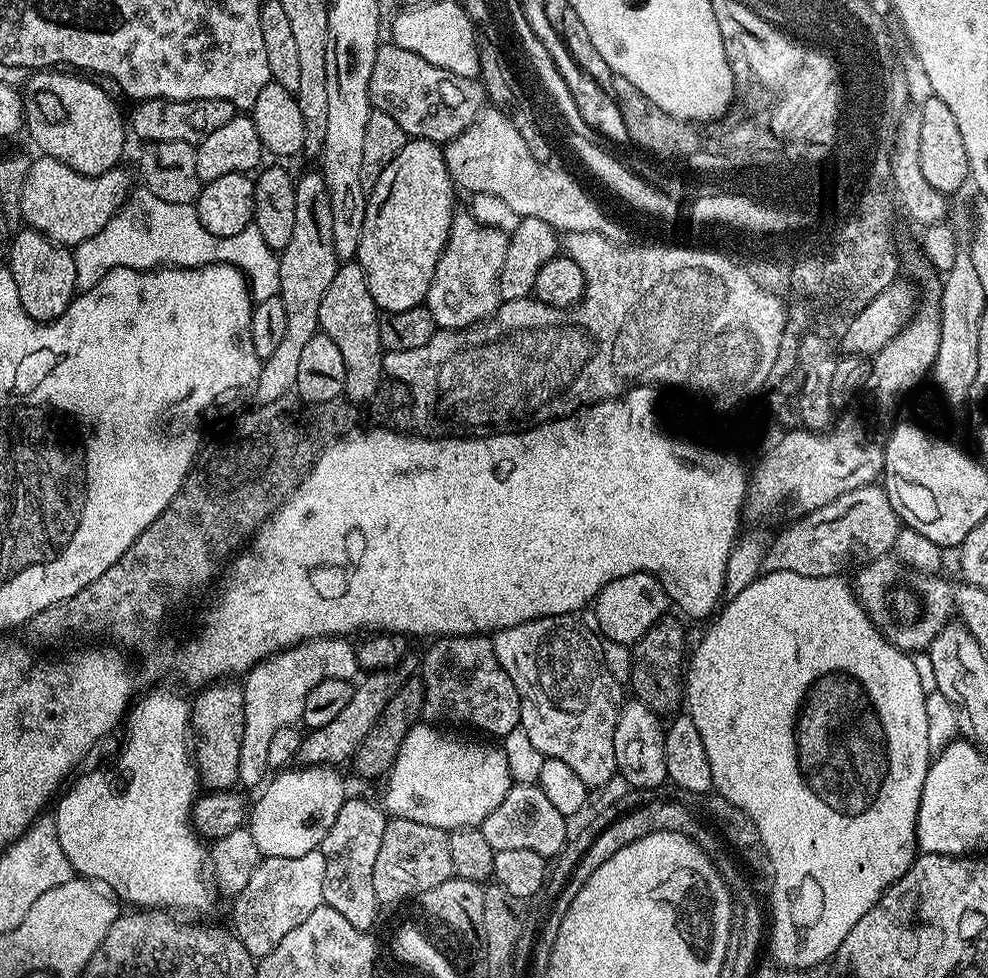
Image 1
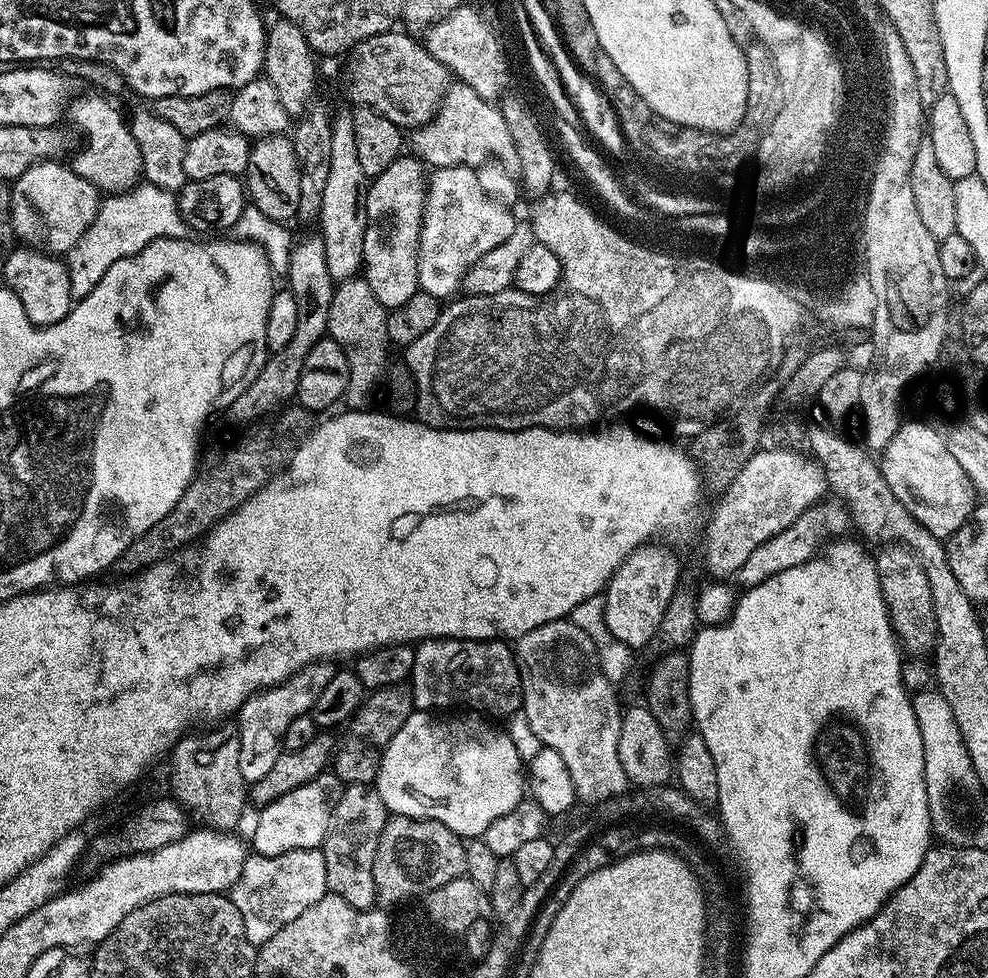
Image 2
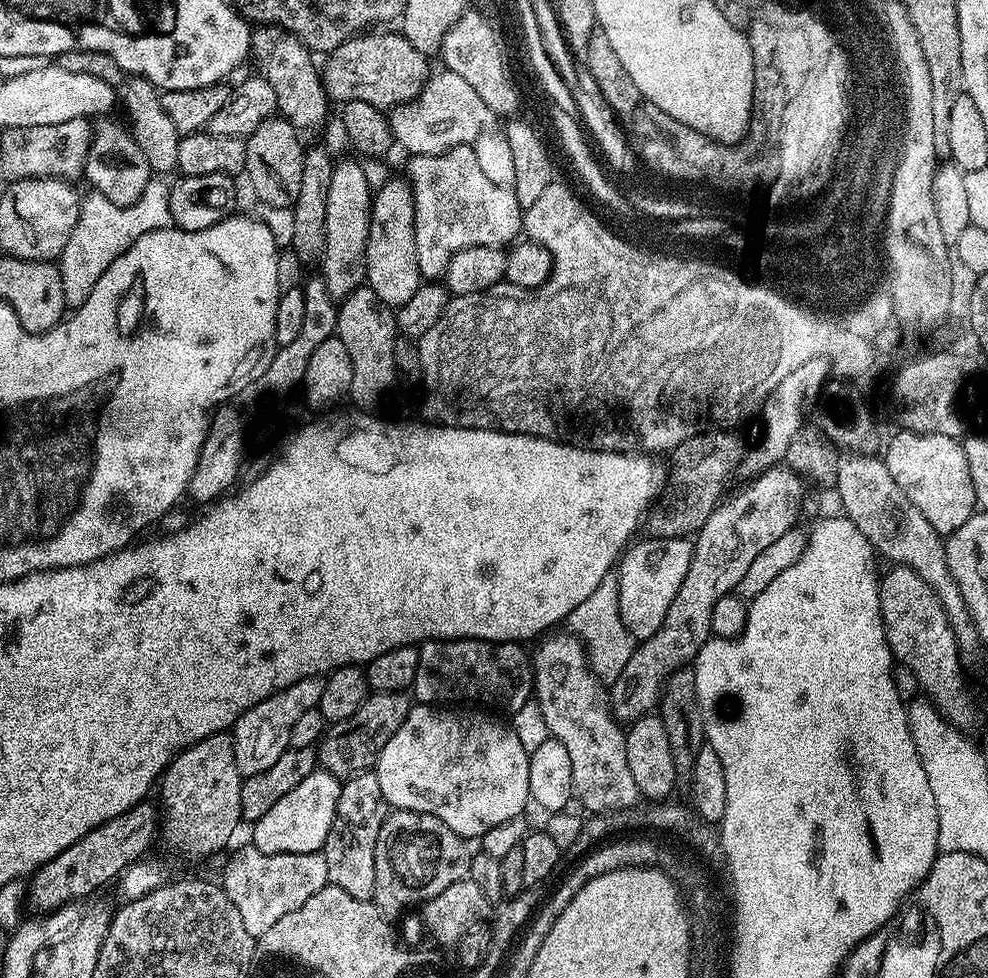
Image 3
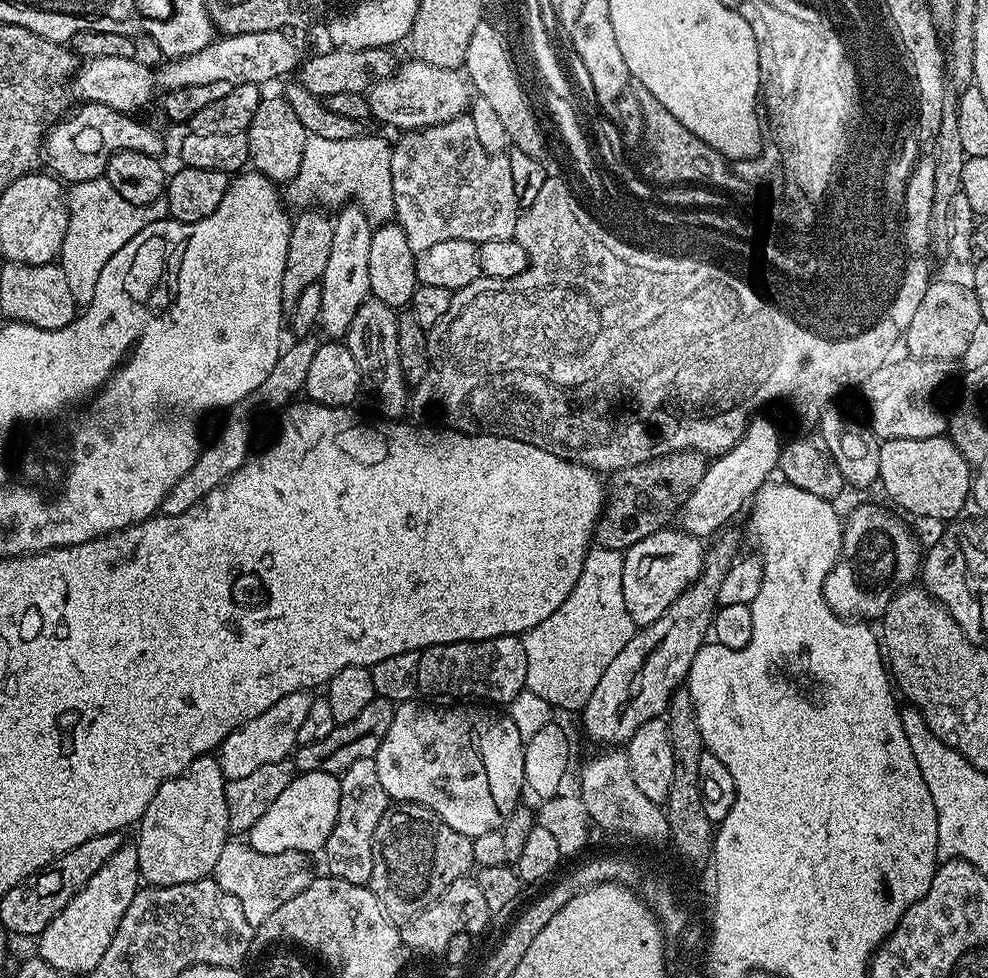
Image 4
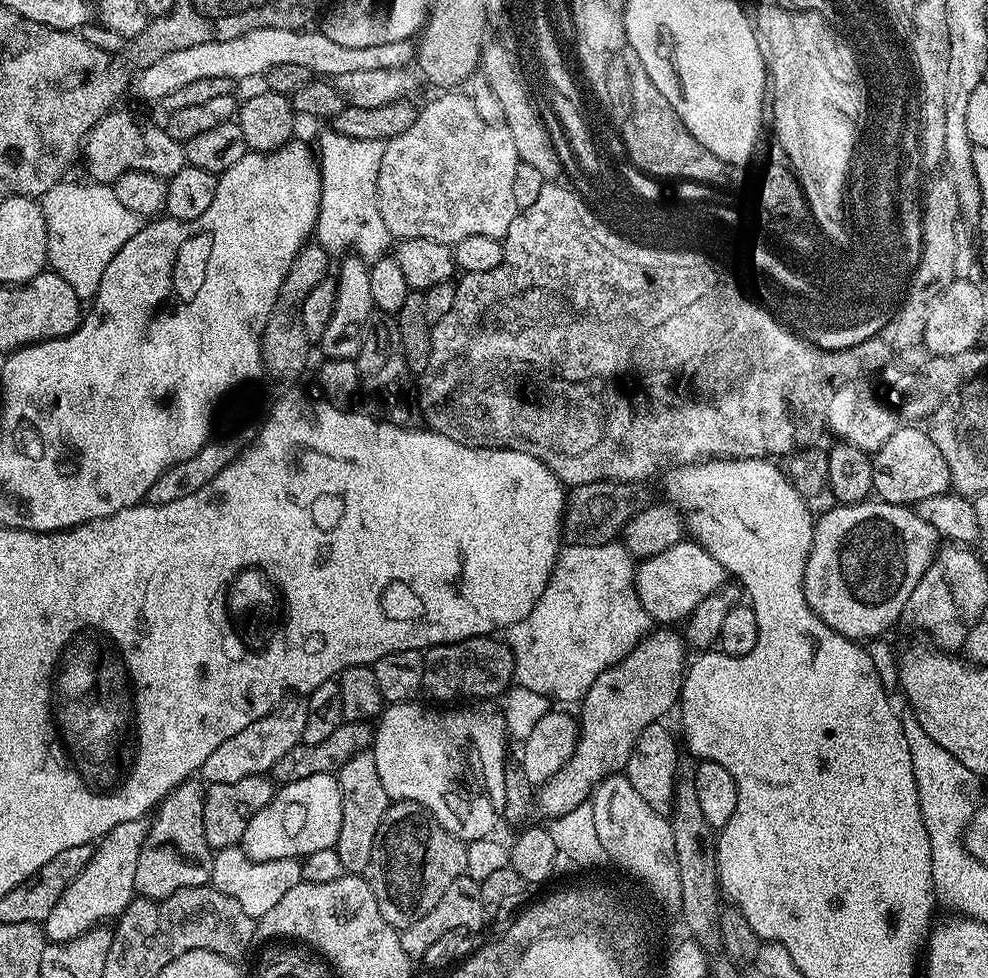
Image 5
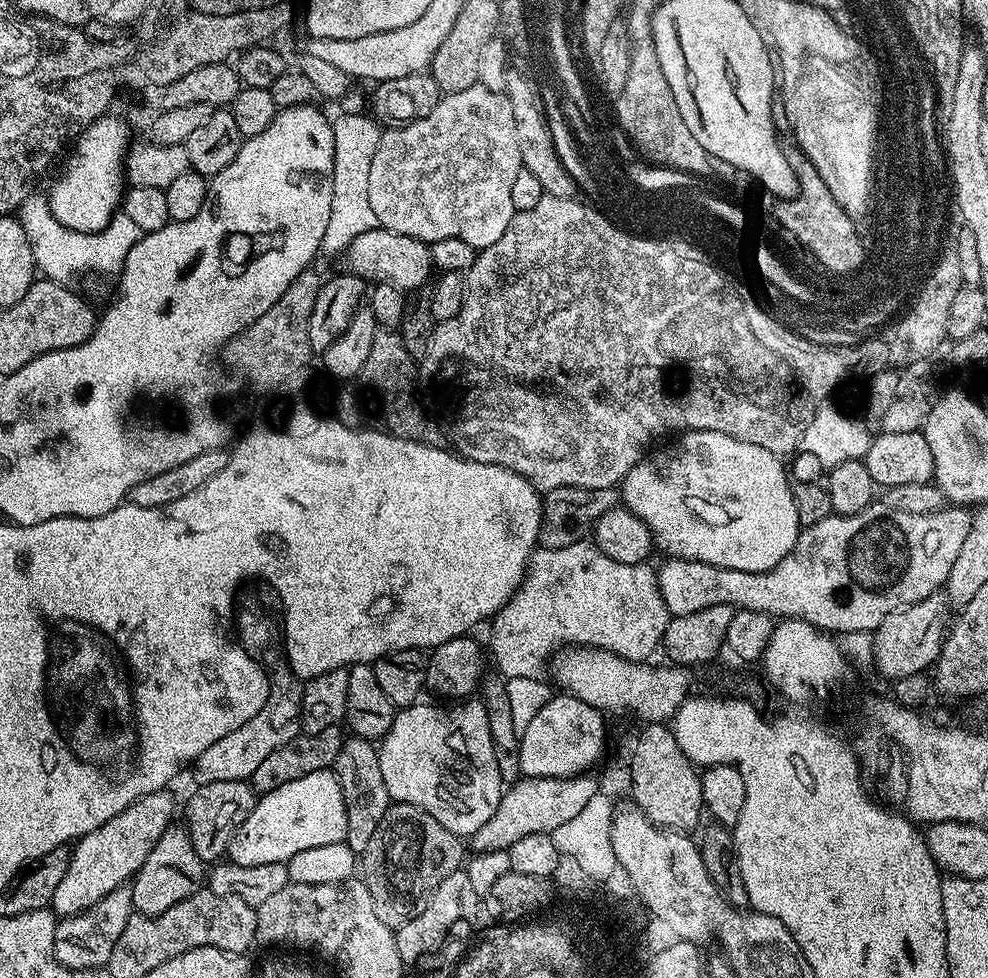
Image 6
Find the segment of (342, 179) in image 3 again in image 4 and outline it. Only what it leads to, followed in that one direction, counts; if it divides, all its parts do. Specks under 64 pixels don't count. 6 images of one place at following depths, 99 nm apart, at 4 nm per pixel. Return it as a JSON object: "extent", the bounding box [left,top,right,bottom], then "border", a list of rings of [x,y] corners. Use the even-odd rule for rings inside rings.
{"extent":[318,202,374,338],"border":[[[348,202],[337,216],[334,216],[334,243],[330,250],[330,259],[326,262],[324,277],[318,282],[322,290],[322,310],[318,321],[319,331],[324,331],[328,338],[347,337],[350,330],[350,322],[354,322],[354,314],[358,314],[358,306],[362,306],[370,299],[370,242],[374,225],[368,219],[368,215],[360,209],[359,204]]]}

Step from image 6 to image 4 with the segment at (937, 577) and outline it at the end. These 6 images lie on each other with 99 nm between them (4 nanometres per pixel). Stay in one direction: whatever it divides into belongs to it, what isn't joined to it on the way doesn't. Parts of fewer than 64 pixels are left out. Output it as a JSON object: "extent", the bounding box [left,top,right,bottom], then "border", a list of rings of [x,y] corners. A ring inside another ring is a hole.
{"extent":[622,504,922,626],"border":[[[864,504],[861,508],[853,510],[843,521],[844,533],[842,534],[842,546],[840,557],[830,570],[830,574],[824,583],[824,597],[830,606],[830,610],[838,616],[845,618],[859,618],[864,622],[872,622],[872,619],[883,617],[886,606],[897,596],[903,588],[909,587],[912,580],[917,579],[922,568],[922,548],[916,545],[912,532],[896,516],[891,516],[882,508],[874,508]],[[669,526],[634,542],[624,552],[622,566],[622,598],[626,598],[626,610],[637,626],[643,626],[662,618],[666,610],[690,585],[700,577],[704,566],[701,537],[691,536]]]}

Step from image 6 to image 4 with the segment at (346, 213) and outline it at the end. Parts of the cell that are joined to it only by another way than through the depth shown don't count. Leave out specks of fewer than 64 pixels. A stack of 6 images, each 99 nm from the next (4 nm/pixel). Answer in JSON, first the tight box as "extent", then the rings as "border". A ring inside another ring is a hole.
{"extent":[290,134,395,225],"border":[[[361,134],[350,138],[335,140],[334,138],[318,138],[309,136],[306,150],[302,154],[302,166],[298,170],[296,179],[291,181],[290,188],[296,191],[300,200],[340,200],[352,201],[359,204],[360,209],[368,215],[373,225],[387,224],[395,217],[394,186],[392,185],[392,144],[384,141],[380,136]]]}

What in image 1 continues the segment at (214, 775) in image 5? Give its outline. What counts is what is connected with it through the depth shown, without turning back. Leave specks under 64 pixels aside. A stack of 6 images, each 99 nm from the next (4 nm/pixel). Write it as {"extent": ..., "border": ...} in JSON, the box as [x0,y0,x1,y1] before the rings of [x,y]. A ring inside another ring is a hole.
{"extent":[239,636,361,785],"border":[[[342,636],[303,640],[292,648],[275,652],[265,663],[255,664],[242,680],[244,734],[240,751],[239,783],[259,785],[265,779],[264,772],[269,771],[270,742],[274,739],[274,733],[282,730],[282,726],[290,726],[303,717],[306,698],[310,690],[318,686],[318,682],[326,682],[330,678],[355,681],[361,672],[360,662],[356,657],[356,644]]]}

